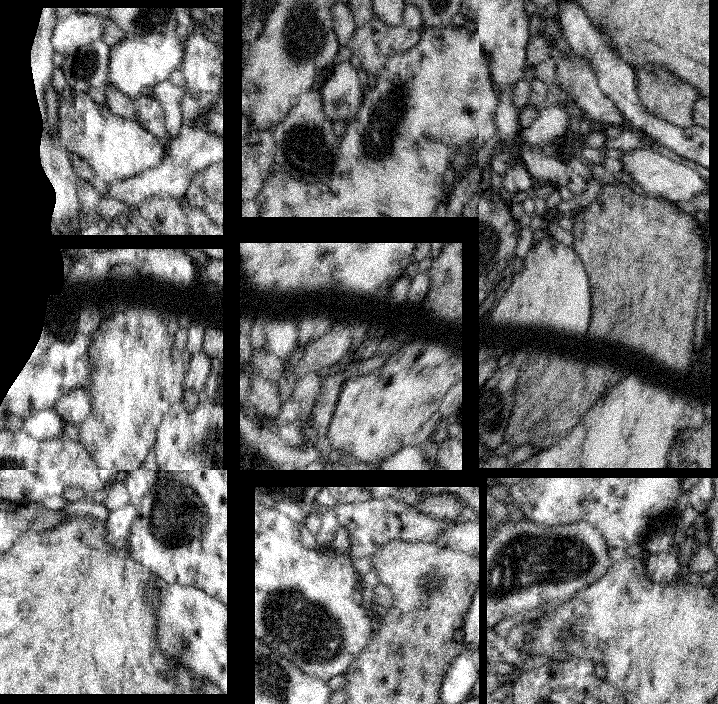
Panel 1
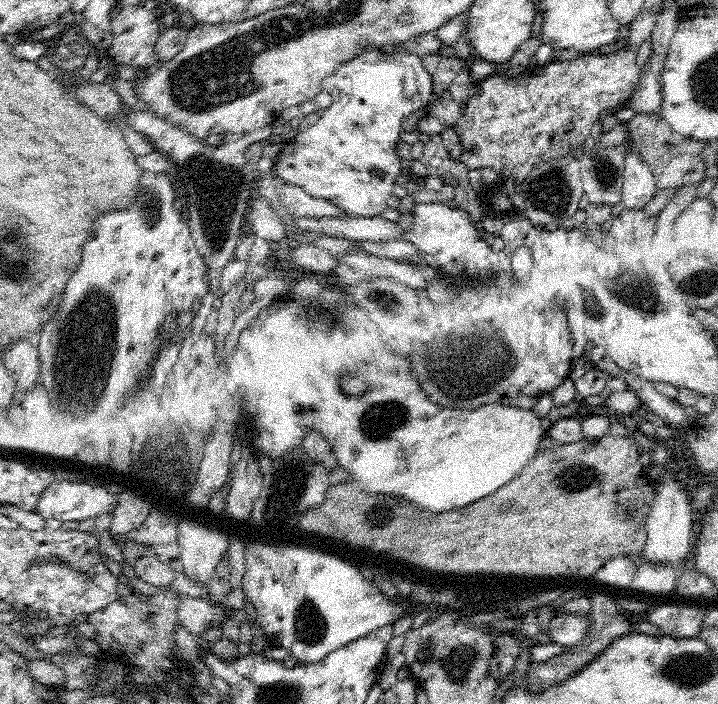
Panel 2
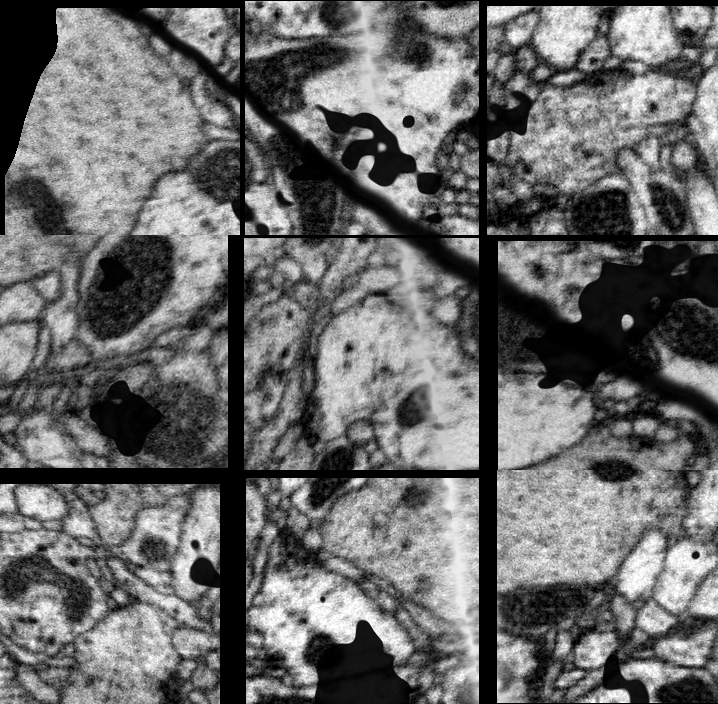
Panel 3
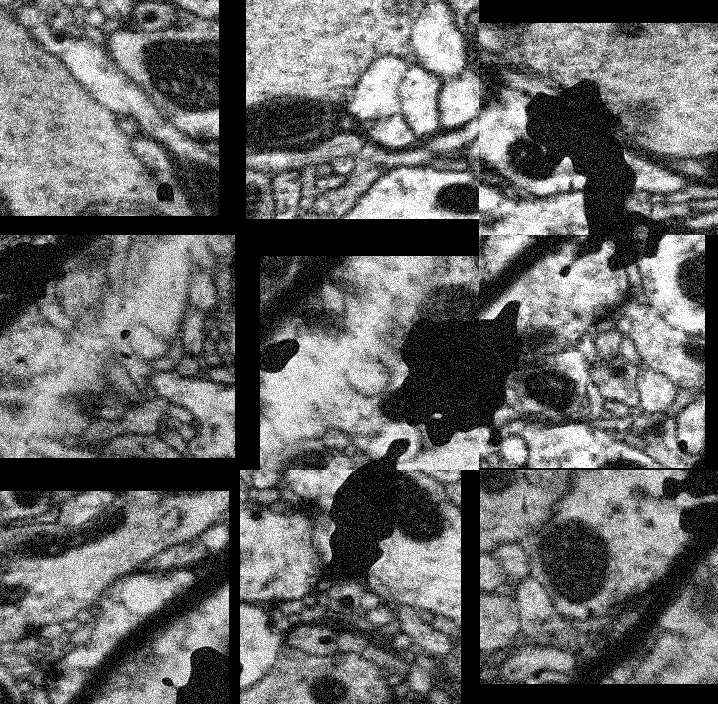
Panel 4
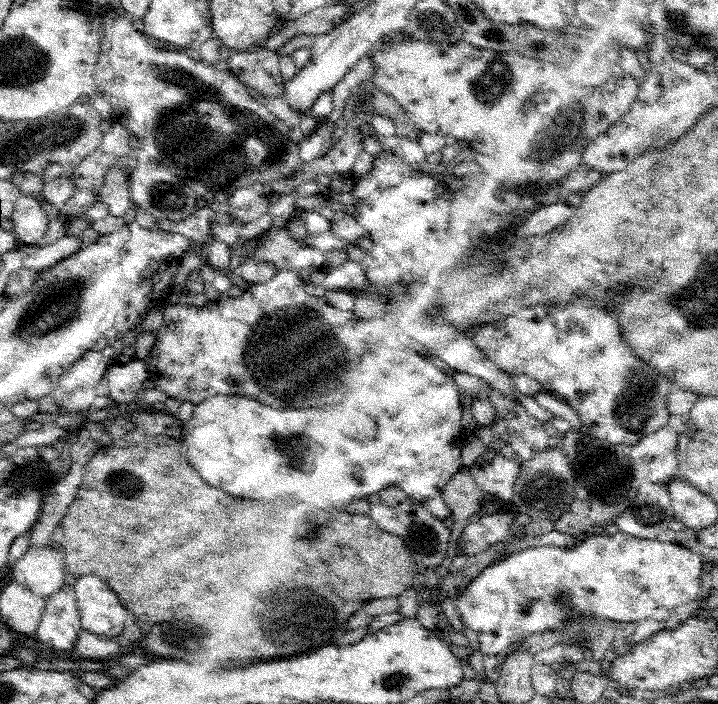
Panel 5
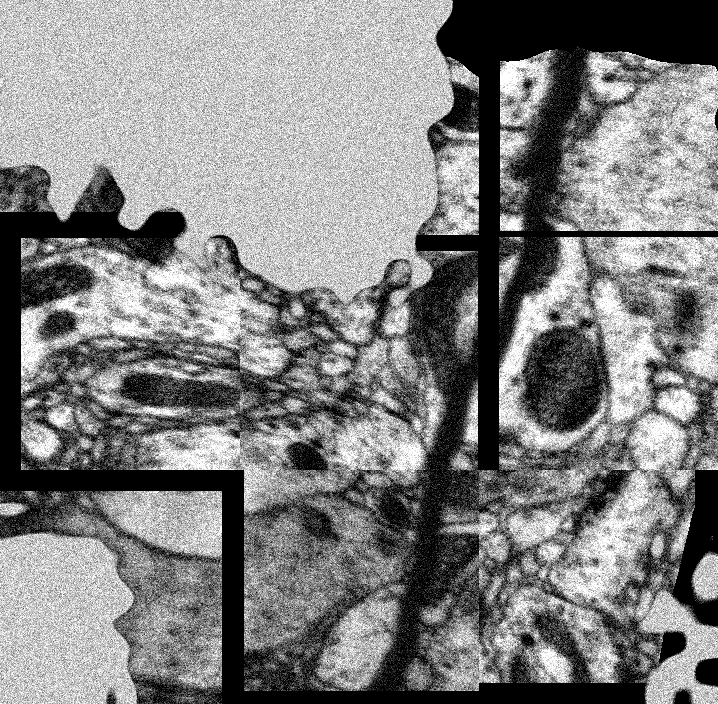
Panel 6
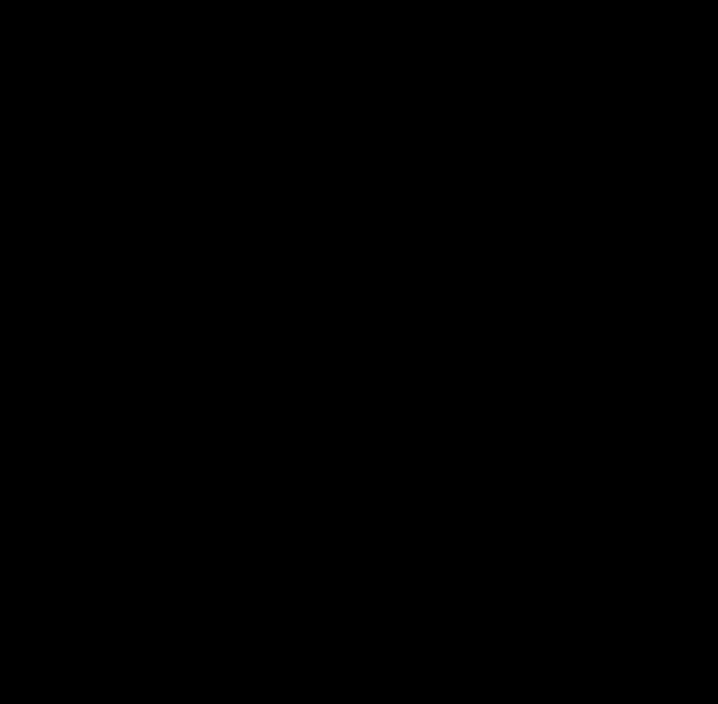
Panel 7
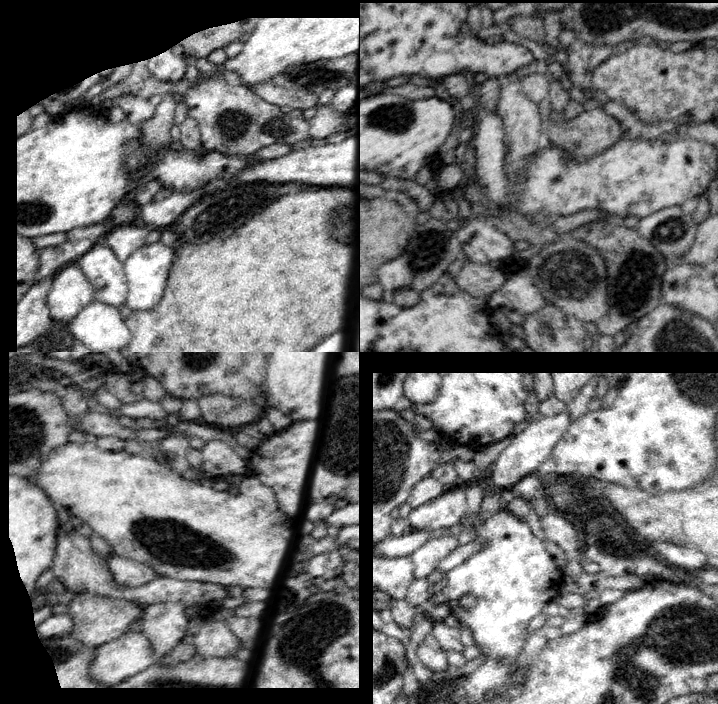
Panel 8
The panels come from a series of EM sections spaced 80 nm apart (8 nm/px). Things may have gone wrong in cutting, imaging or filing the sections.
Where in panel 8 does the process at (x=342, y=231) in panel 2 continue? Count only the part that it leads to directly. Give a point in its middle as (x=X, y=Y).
(x=425, y=558)

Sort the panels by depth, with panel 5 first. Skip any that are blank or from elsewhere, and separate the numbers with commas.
5, 8, 4, 2, 3, 6, 1

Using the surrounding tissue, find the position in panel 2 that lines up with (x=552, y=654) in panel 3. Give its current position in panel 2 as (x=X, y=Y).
(x=516, y=630)

